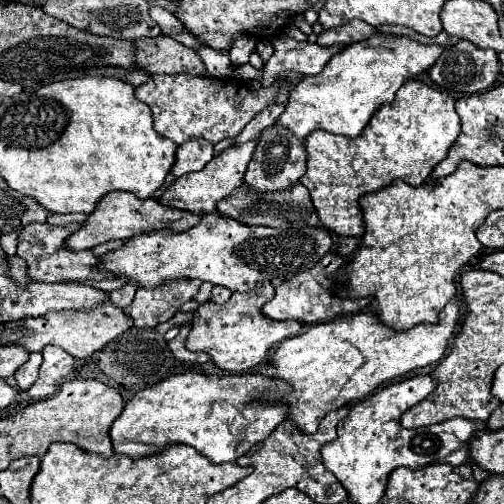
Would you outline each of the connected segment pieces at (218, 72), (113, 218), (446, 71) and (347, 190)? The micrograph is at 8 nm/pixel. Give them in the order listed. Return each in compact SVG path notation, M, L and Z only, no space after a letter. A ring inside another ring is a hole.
M204 45L204 47L198 47L200 59L204 61L204 67L206 67L206 75L226 77L226 75L232 71L229 51L230 48L226 51L216 51L216 49L210 49L210 47L206 47L206 45Z
M114 191L114 193L106 193L100 199L98 207L88 215L86 221L82 221L80 229L74 231L64 241L64 247L72 249L72 251L92 249L92 247L106 243L106 241L112 241L112 239L126 241L134 235L160 231L160 229L170 229L170 231L178 233L178 231L186 231L188 227L194 227L198 221L200 221L200 215L192 215L192 213L186 213L186 211L164 207L156 199L138 199L136 195L130 195L126 191Z
M458 41L456 45L450 45L444 49L440 59L432 65L430 77L434 83L438 83L442 89L452 93L480 93L494 85L496 77L500 73L498 53L492 49L480 49L470 41Z
M408 79L398 91L392 103L382 105L378 113L370 119L370 123L364 127L364 131L358 137L342 137L328 131L314 131L306 137L306 173L302 175L300 183L308 187L312 203L316 207L318 219L322 227L346 235L346 237L360 237L364 233L364 221L362 211L358 205L358 199L366 193L376 193L378 189L388 187L392 181L402 179L412 187L422 185L432 169L446 157L450 145L456 141L456 135L460 133L460 119L454 109L454 97L450 97L444 91L438 91L422 81Z

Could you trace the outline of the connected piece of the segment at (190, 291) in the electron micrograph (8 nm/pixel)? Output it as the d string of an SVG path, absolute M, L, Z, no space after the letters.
M180 279L154 289L138 289L126 313L134 321L134 327L152 329L172 319L186 301L194 299L200 285L192 279Z

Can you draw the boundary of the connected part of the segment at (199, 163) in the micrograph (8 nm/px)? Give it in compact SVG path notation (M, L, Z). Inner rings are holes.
M190 139L176 149L176 163L170 169L174 177L182 177L192 171L202 171L204 165L214 157L212 143L204 139Z

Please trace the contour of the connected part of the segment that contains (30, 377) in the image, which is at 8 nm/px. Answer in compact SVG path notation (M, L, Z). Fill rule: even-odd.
M32 353L32 355L28 357L26 365L22 365L22 367L16 371L14 379L16 379L16 383L18 383L18 387L20 387L22 391L26 391L26 389L38 379L38 369L40 369L40 365L42 365L42 355L40 355L40 353Z

